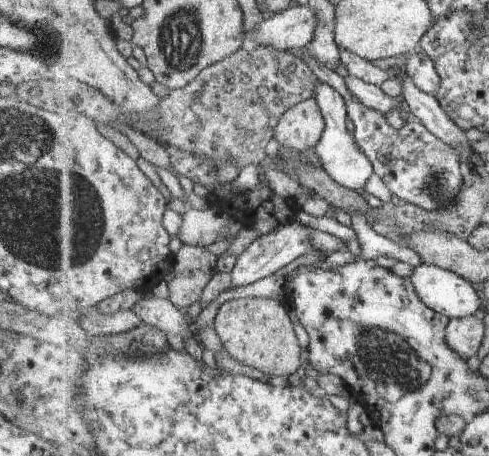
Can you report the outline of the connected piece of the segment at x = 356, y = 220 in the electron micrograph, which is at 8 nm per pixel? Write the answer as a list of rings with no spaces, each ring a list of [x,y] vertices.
[[[357,210],[353,215],[353,227],[362,248],[362,260],[377,260],[379,257],[388,256],[404,262],[414,269],[424,262],[417,251],[410,247],[398,245],[395,241],[376,233],[368,225],[367,211]]]

